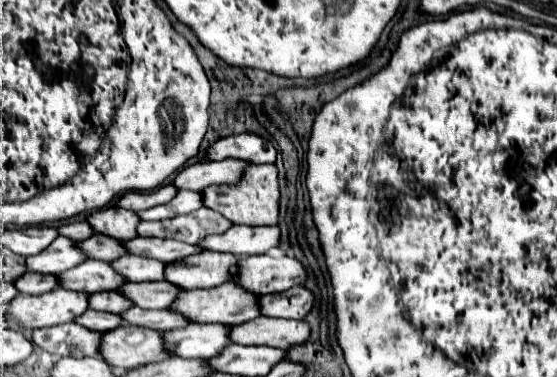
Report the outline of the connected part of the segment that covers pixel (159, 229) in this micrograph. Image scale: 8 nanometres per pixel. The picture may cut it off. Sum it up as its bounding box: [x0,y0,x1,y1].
[138,207,230,243]

